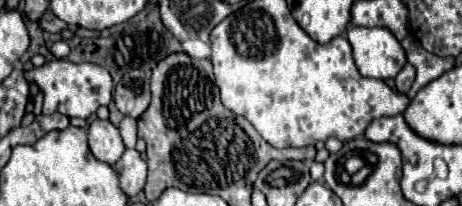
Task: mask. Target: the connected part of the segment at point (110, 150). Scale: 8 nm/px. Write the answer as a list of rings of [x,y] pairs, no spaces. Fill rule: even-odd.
[[[94,120],[88,126],[88,142],[94,158],[106,164],[114,164],[122,152],[124,152],[124,142],[120,138],[118,128],[110,120]]]

